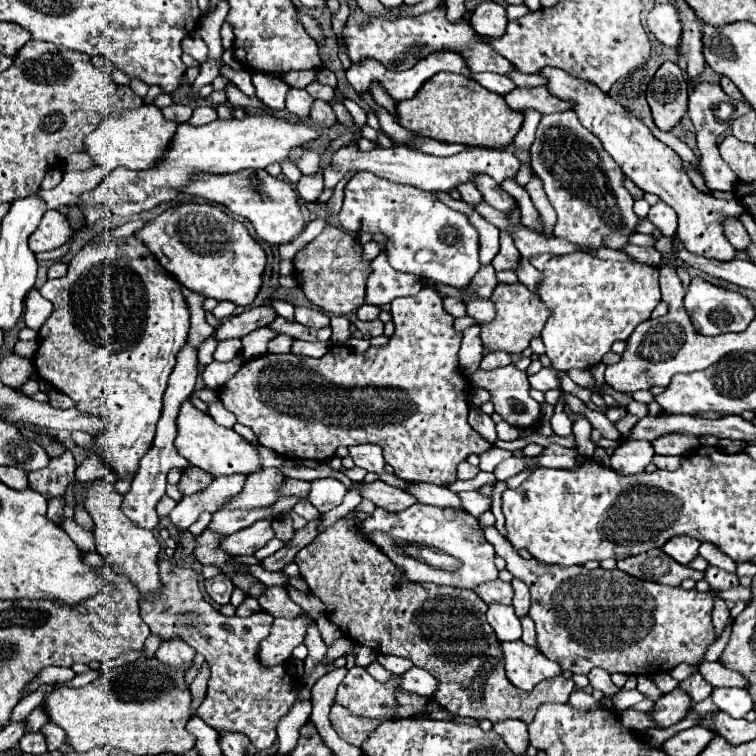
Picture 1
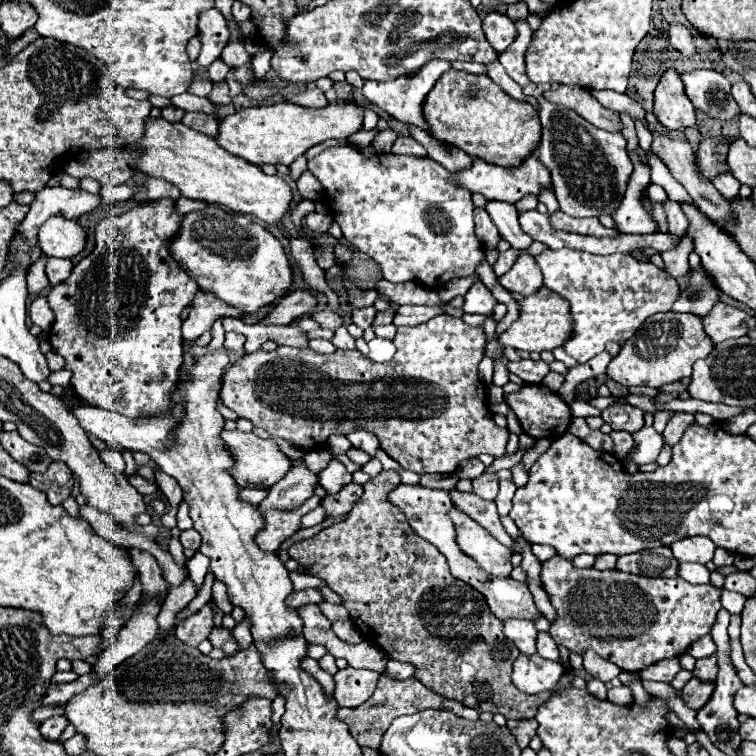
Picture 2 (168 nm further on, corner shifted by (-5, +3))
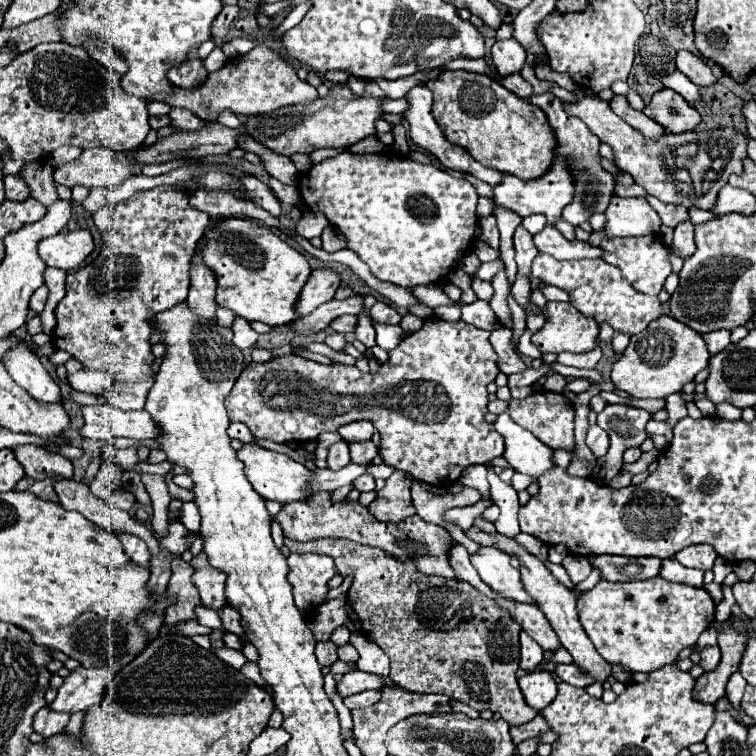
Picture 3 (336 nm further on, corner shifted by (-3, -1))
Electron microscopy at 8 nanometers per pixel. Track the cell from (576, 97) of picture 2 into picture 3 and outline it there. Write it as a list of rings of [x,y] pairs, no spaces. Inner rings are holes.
[[[580,98],[576,104],[564,104],[566,112],[580,118],[594,136],[600,138],[600,142],[606,142],[612,152],[614,152],[614,162],[620,170],[628,172],[638,186],[642,186],[650,196],[656,196],[658,200],[666,204],[678,204],[684,208],[702,208],[702,210],[712,210],[714,202],[718,198],[718,190],[728,184],[730,174],[740,174],[742,172],[742,160],[748,156],[746,146],[748,146],[748,134],[740,132],[738,128],[716,128],[710,130],[710,136],[706,130],[692,130],[684,134],[662,134],[662,138],[646,138],[632,126],[628,126],[622,118],[618,118],[612,110],[610,104],[596,98]]]

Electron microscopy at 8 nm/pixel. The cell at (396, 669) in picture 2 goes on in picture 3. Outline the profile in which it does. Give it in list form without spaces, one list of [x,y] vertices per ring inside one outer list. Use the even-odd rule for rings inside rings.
[[[350,672],[344,674],[342,680],[336,682],[336,692],[340,698],[348,698],[350,694],[358,694],[364,690],[374,690],[374,688],[382,688],[382,678],[370,672]]]

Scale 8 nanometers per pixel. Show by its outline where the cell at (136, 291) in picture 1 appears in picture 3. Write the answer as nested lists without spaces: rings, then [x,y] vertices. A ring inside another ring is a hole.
[[[158,186],[150,190],[140,190],[126,202],[122,204],[118,202],[114,206],[112,230],[100,256],[92,264],[76,272],[70,272],[66,278],[66,296],[56,306],[58,324],[52,332],[52,344],[58,350],[70,352],[72,358],[82,362],[86,368],[100,368],[114,372],[118,384],[112,390],[108,390],[104,396],[110,400],[110,404],[122,410],[144,408],[146,394],[154,384],[154,376],[150,372],[150,364],[154,362],[154,356],[150,352],[152,346],[148,342],[154,328],[148,324],[148,318],[186,300],[190,286],[190,276],[188,276],[190,258],[206,226],[208,226],[208,214],[190,206],[188,192],[178,190],[176,186]]]

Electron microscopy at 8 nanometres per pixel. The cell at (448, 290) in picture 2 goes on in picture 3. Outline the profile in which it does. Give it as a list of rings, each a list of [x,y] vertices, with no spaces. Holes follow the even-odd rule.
[[[492,260],[492,262],[482,262],[480,264],[480,268],[478,268],[478,272],[476,272],[476,276],[478,278],[482,278],[482,280],[492,280],[492,276],[502,268],[504,264],[502,264],[502,260]]]

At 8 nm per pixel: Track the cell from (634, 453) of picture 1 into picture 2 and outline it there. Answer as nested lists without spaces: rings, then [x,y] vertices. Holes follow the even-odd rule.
[[[646,426],[634,434],[634,442],[636,442],[636,450],[632,450],[632,454],[628,454],[626,460],[622,460],[624,464],[630,462],[634,462],[636,466],[650,464],[658,458],[660,448],[664,446],[662,436],[654,428],[646,428]]]

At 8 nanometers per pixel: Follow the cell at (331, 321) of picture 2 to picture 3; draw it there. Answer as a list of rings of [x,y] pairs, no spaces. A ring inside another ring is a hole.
[[[340,316],[340,318],[336,318],[332,324],[330,324],[330,328],[334,330],[334,332],[340,332],[340,334],[346,334],[346,332],[354,332],[354,326],[358,324],[358,316]]]

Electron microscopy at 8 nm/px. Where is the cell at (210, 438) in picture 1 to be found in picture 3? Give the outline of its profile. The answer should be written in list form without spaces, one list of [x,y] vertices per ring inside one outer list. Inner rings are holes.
[[[244,446],[242,450],[238,450],[238,458],[244,462],[244,470],[246,470],[250,484],[264,500],[274,500],[280,504],[302,502],[302,500],[306,502],[306,498],[314,494],[314,490],[310,490],[314,472],[308,466],[288,458],[286,454],[278,454],[262,446]]]

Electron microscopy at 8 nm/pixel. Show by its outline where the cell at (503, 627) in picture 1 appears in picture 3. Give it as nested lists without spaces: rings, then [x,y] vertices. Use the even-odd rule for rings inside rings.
[[[520,632],[520,668],[524,672],[536,672],[542,660],[544,650],[526,632]]]

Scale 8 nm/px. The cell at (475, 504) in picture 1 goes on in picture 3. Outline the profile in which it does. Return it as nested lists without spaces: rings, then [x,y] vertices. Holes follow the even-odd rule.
[[[470,466],[470,468],[466,468],[458,482],[464,484],[464,486],[472,486],[472,488],[480,490],[484,494],[484,500],[490,498],[486,494],[486,492],[490,492],[490,484],[486,480],[486,466]]]

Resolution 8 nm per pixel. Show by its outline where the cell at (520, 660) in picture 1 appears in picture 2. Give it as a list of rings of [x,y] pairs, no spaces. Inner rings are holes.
[[[520,654],[514,662],[512,682],[526,694],[538,694],[542,690],[554,690],[564,666],[560,662],[544,660],[540,654]]]

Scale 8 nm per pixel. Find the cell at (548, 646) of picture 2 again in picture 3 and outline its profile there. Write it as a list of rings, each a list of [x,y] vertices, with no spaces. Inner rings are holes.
[[[560,664],[556,668],[556,674],[562,682],[568,682],[572,686],[578,686],[578,688],[586,688],[590,684],[594,684],[596,680],[592,680],[582,668],[578,668],[576,664]]]

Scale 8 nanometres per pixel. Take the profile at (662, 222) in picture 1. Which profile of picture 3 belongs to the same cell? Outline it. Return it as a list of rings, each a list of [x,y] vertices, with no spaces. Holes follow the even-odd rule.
[[[682,222],[676,230],[674,230],[674,240],[672,240],[672,254],[680,256],[680,258],[690,258],[696,250],[694,244],[694,226],[692,222]]]

